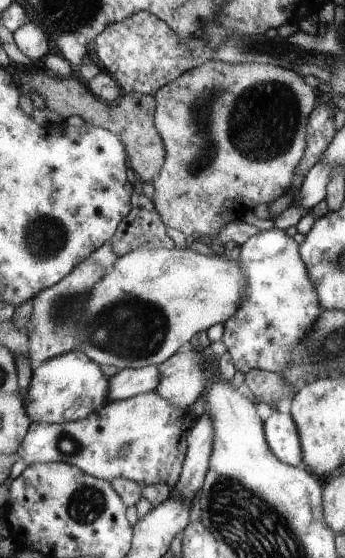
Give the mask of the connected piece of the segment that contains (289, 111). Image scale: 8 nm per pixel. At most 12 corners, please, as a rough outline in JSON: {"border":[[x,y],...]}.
{"border":[[208,61],[157,90],[167,229],[217,237],[287,193],[315,91]]}

